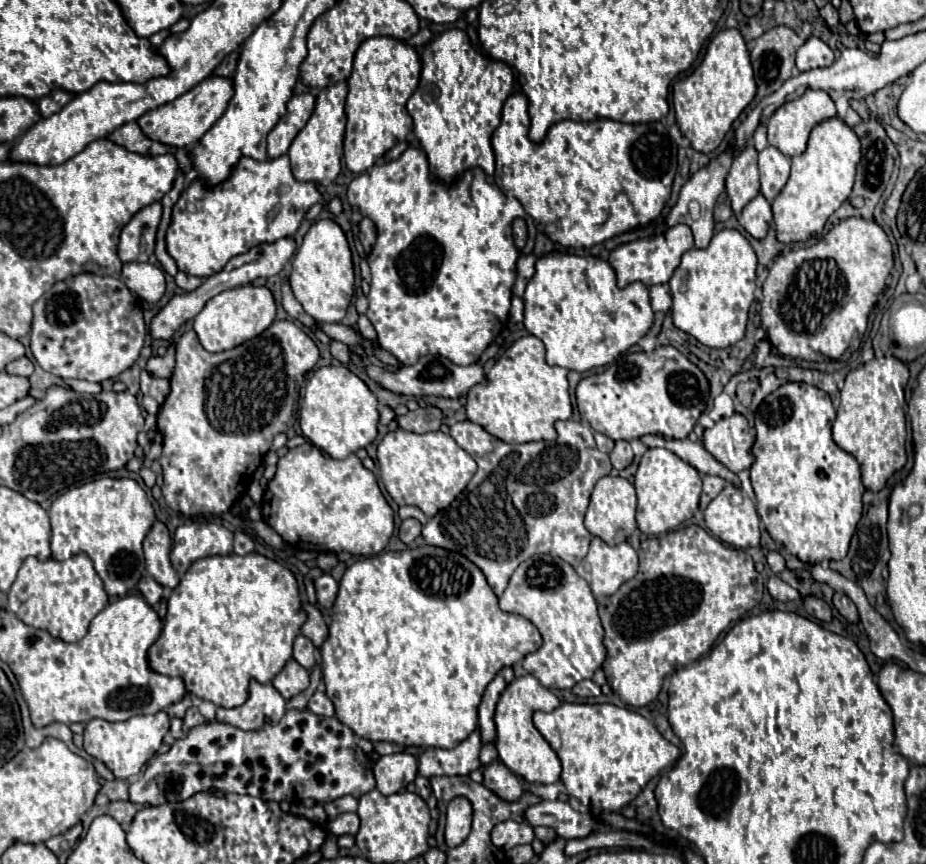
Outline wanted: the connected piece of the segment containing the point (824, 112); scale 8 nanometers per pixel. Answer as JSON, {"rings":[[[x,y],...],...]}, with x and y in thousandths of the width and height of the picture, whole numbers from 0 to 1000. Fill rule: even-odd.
{"rings":[[[874,103],[869,105],[863,115],[859,117],[852,117],[848,122],[843,122],[835,133],[833,138],[828,140],[828,154],[830,154],[830,168],[839,170],[846,179],[850,182],[859,182],[859,179],[865,179],[869,172],[871,172],[871,161],[874,161],[874,154],[876,149],[887,142],[889,138],[895,138],[895,135],[902,135],[902,119],[897,117],[897,112],[891,108],[891,105],[880,105],[880,103]]]}

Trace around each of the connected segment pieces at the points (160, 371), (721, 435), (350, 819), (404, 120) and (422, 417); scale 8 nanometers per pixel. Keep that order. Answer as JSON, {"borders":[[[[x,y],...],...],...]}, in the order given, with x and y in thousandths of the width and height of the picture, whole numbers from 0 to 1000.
{"borders":[[[[187,399],[180,404],[178,413],[170,411],[159,418],[159,432],[163,436],[180,436],[183,439],[187,432],[187,425],[189,425],[189,402]]],[[[798,478],[781,483],[759,501],[761,520],[792,547],[813,538],[813,513],[815,503],[811,501],[807,485]]],[[[368,941],[355,950],[355,962],[360,966],[383,966],[388,962],[386,941]]],[[[401,43],[390,50],[383,61],[381,84],[375,91],[375,154],[373,189],[381,200],[401,196],[420,172],[437,163],[446,149],[446,138],[437,128],[440,115],[450,103],[455,89],[455,66],[437,47],[424,43]]],[[[452,471],[437,480],[429,480],[429,490],[435,499],[444,501],[463,501],[476,497],[476,476],[472,471]]]]}

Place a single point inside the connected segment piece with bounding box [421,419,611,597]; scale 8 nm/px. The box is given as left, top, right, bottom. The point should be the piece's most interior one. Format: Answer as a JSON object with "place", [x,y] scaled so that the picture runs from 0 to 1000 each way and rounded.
{"place":[587,565]}

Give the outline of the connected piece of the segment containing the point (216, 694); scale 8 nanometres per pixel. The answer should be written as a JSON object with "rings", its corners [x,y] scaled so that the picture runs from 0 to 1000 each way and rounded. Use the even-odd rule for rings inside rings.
{"rings":[[[230,642],[211,649],[187,682],[180,696],[180,712],[174,737],[161,751],[161,770],[165,777],[195,784],[204,802],[228,811],[234,818],[258,818],[269,807],[271,786],[293,791],[316,758],[316,742],[325,733],[332,712],[323,691],[319,666],[303,652],[280,642]]]}

